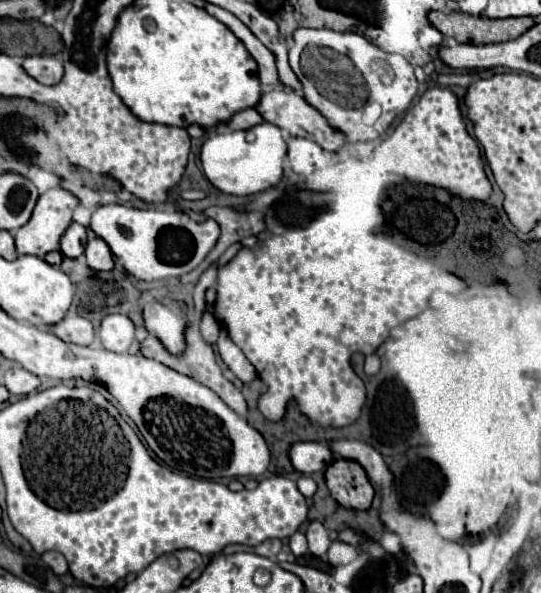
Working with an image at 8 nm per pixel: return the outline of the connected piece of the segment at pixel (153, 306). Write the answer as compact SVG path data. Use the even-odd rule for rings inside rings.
M158 302L144 304L144 324L148 332L154 332L170 354L182 354L184 344L184 326L186 316L182 314L180 302L172 302L168 306Z

